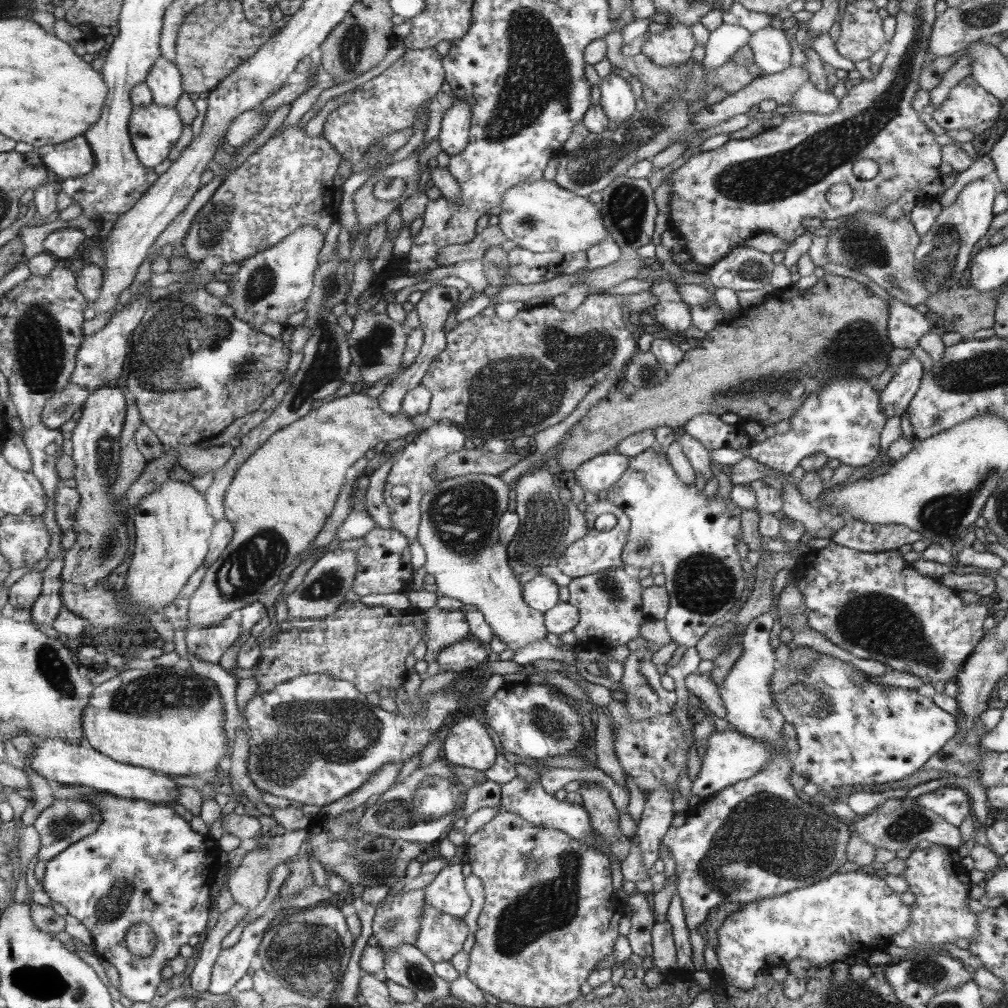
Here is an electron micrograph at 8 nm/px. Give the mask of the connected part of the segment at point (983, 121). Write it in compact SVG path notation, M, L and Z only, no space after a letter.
M970 75L950 92L948 99L931 114L948 130L968 129L979 136L989 128L996 128L1002 104L979 86Z

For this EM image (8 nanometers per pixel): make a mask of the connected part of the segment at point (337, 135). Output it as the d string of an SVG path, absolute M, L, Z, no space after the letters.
M436 46L408 49L380 75L355 88L348 102L340 104L329 114L321 135L354 166L364 157L364 151L380 137L411 127L412 122L416 122L420 105L437 95L445 80L443 57Z

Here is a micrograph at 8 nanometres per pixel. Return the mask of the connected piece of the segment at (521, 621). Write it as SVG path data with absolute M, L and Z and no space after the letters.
M472 474L441 480L420 502L423 518L420 521L417 539L426 554L426 564L423 567L426 568L427 574L436 579L433 588L438 595L456 598L465 608L478 609L484 614L485 621L492 627L494 635L508 644L507 649L516 652L516 649L532 641L546 639L548 630L546 614L522 600L523 588L520 588L520 582L513 568L510 568L511 564L508 564L510 556L506 556L506 548L500 543L498 525L506 508L508 486L500 477Z

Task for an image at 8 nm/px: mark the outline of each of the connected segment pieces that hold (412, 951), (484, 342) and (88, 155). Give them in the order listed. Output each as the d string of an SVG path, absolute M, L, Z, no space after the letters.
M404 945L383 950L384 967L377 975L379 980L396 982L415 993L419 1006L437 1002L449 994L450 982L435 974L434 964L416 946Z
M649 290L638 292L636 294L609 294L609 293L590 293L578 308L570 313L558 309L552 303L540 304L530 308L520 310L511 320L504 321L494 316L484 316L477 314L466 320L460 322L452 330L448 330L446 334L447 345L438 356L430 363L429 369L426 371L424 378L422 378L421 385L425 386L431 393L431 404L428 408L427 416L431 416L434 421L447 421L460 427L468 437L479 438L486 442L490 439L499 439L503 441L515 440L522 436L532 437L537 433L545 430L545 428L552 427L568 418L574 409L580 404L582 400L596 384L604 382L606 378L612 378L613 381L622 374L624 366L631 362L632 356L636 354L636 340L632 336L632 332L626 328L622 314L630 312L630 314L640 314L651 310L658 303L657 296Z
M83 135L60 144L36 147L34 152L42 157L50 174L60 181L90 174L96 165L92 146Z

